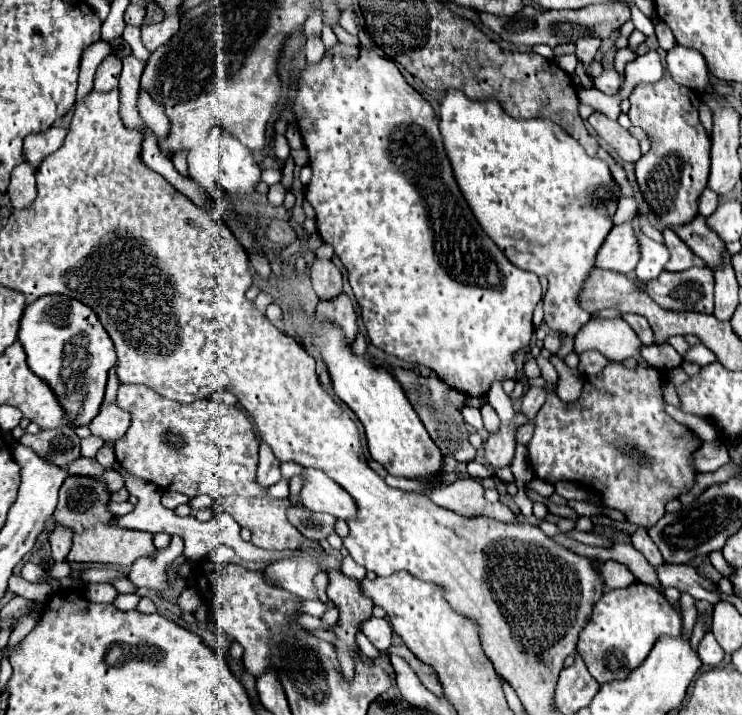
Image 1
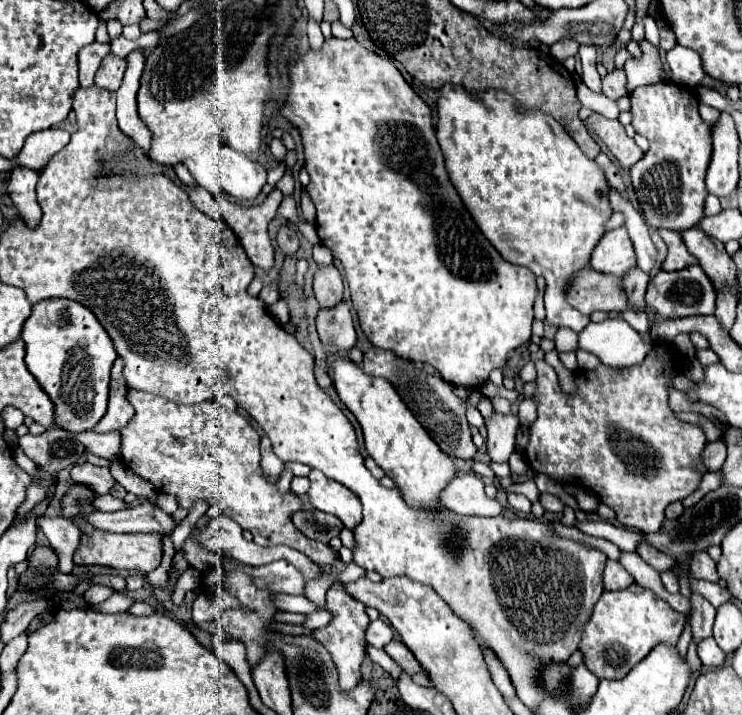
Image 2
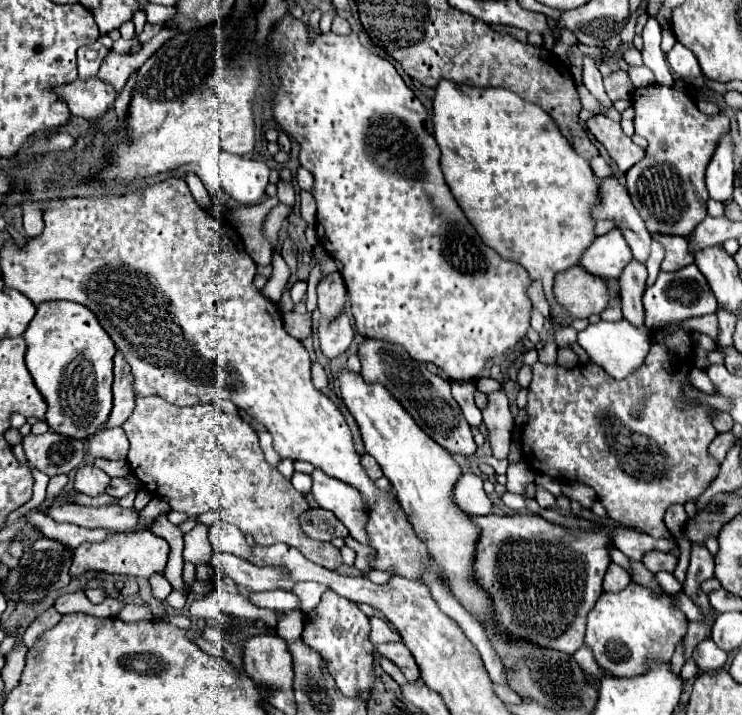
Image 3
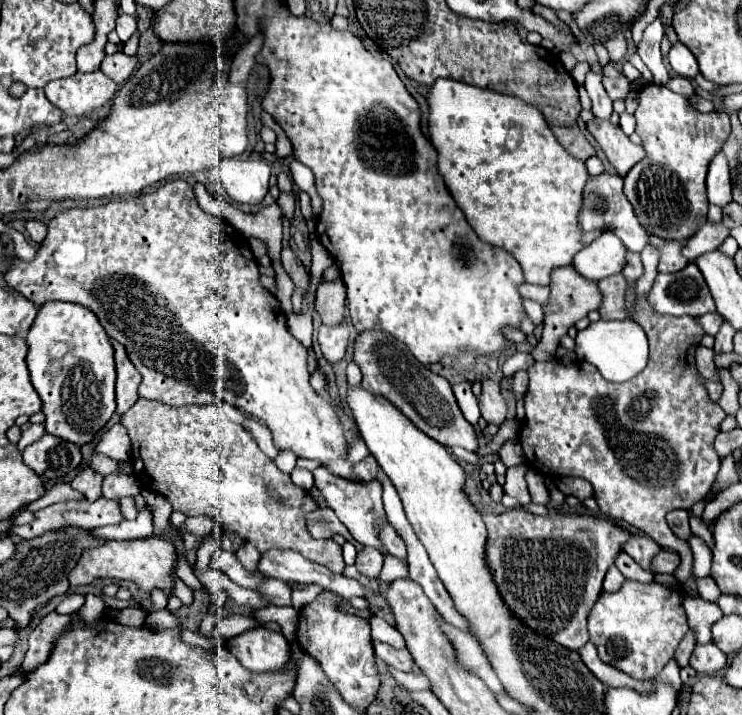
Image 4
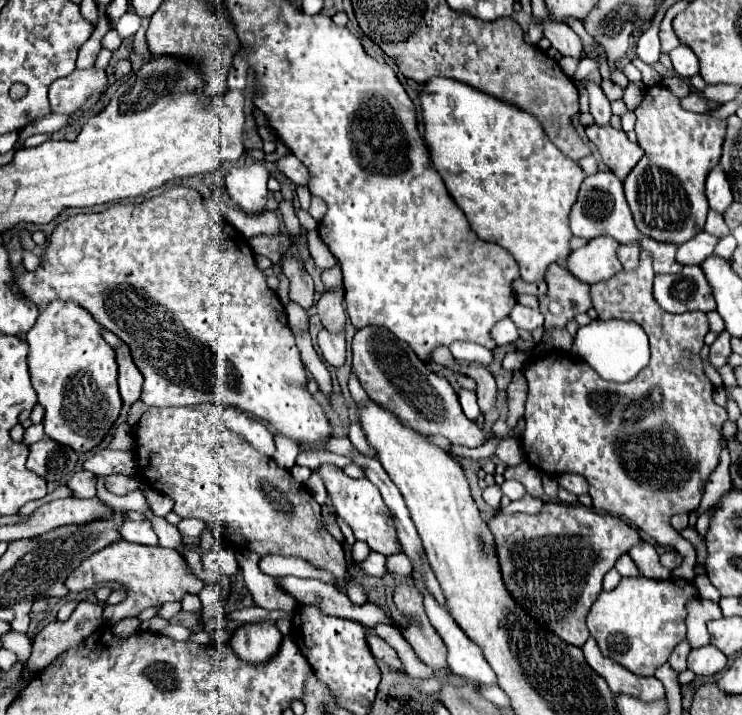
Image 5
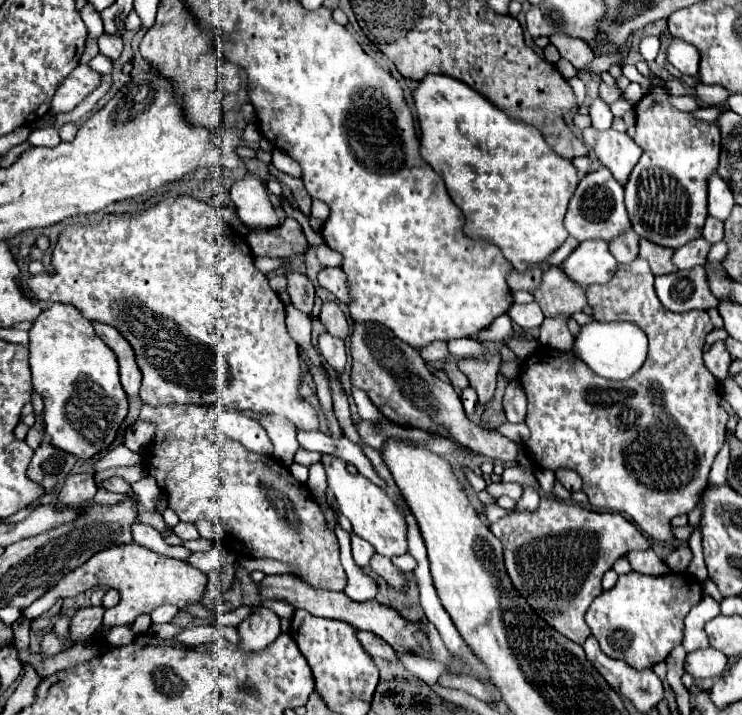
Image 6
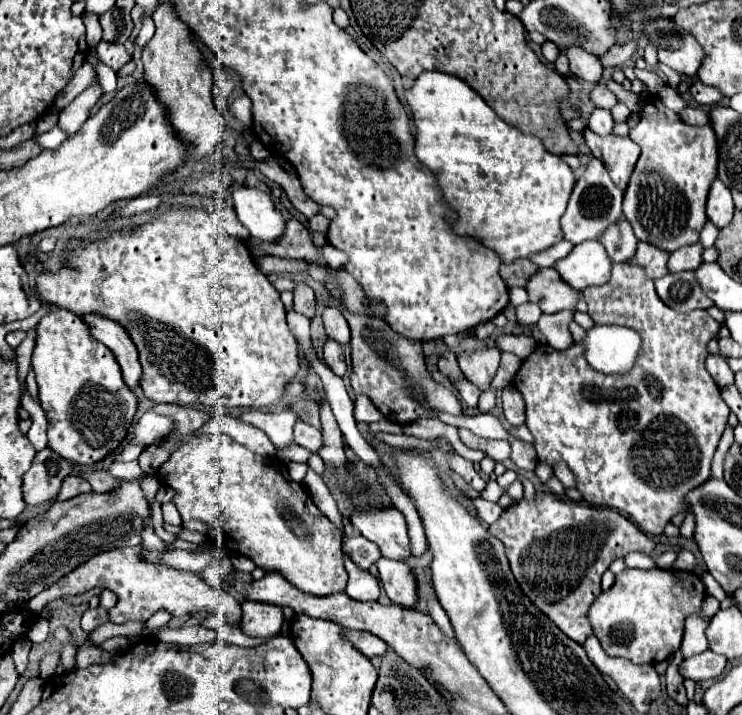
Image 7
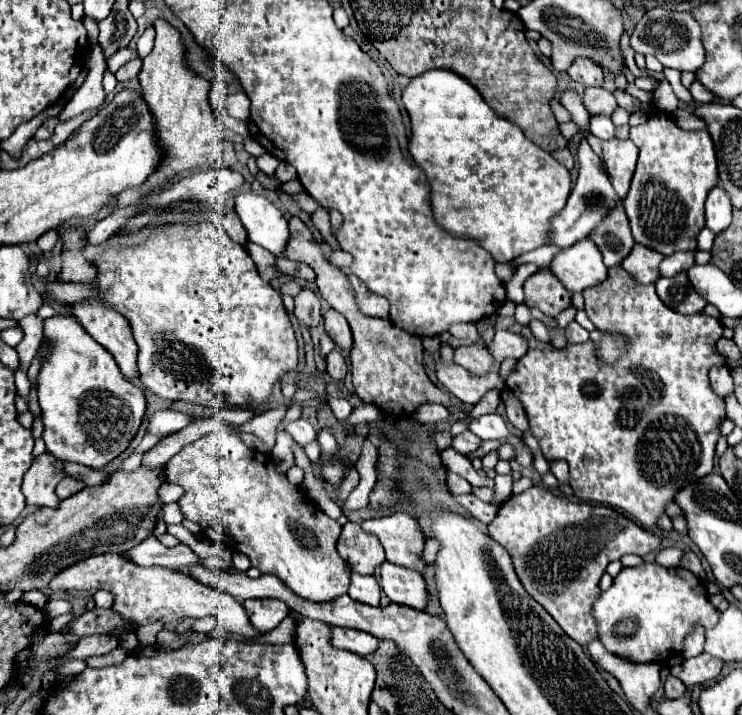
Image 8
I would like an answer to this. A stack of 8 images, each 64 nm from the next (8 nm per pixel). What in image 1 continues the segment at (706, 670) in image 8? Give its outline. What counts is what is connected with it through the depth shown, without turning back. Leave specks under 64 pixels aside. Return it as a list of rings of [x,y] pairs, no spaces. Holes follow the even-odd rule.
[[[712,632],[704,634],[704,638],[702,638],[700,646],[698,646],[698,656],[700,656],[700,660],[702,660],[704,664],[708,664],[708,666],[718,666],[718,664],[722,662],[724,650],[720,648],[720,644],[718,644],[716,638],[712,636]]]

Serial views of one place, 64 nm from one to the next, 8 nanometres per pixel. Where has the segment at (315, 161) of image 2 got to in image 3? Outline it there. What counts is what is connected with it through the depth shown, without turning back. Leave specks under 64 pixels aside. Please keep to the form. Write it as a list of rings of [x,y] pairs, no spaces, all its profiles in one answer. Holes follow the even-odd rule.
[[[284,14],[280,20],[274,22],[266,46],[268,46],[268,56],[278,58],[278,78],[280,78],[280,86],[272,98],[272,116],[282,126],[284,132],[296,138],[300,146],[300,164],[314,174],[314,198],[318,204],[314,228],[320,246],[330,256],[342,262],[342,278],[346,282],[346,290],[352,302],[352,314],[358,332],[368,338],[382,338],[404,346],[414,360],[436,364],[452,380],[476,380],[476,376],[484,370],[488,358],[504,354],[526,334],[530,326],[530,308],[532,308],[532,302],[526,296],[526,288],[530,286],[532,280],[528,278],[528,272],[520,264],[502,258],[496,250],[492,250],[480,240],[474,226],[468,222],[462,208],[454,200],[440,170],[440,148],[424,128],[424,120],[428,116],[426,108],[404,84],[394,64],[366,50],[366,46],[360,44],[356,34],[338,36],[334,32],[326,32],[312,38],[310,28],[306,28],[306,22],[302,18],[292,18],[290,14]]]

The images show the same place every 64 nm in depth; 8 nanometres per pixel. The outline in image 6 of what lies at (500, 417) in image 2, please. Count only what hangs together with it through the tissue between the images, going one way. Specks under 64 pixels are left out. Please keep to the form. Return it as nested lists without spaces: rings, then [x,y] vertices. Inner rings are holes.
[[[496,352],[494,356],[486,356],[486,358],[460,358],[458,362],[460,362],[458,368],[468,376],[470,386],[478,392],[480,404],[486,406],[492,400],[496,388],[500,354]]]

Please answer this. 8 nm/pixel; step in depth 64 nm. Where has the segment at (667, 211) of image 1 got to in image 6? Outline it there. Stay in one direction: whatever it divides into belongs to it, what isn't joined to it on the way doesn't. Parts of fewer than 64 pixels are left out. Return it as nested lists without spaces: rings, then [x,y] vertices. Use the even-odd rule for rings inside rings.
[[[646,36],[646,38],[642,40],[642,44],[640,44],[640,54],[644,56],[644,60],[646,60],[648,64],[652,64],[652,62],[656,60],[658,50],[660,50],[660,40],[658,40],[658,36]],[[652,88],[634,110],[634,142],[644,150],[644,154],[624,186],[624,204],[632,228],[640,238],[676,250],[702,236],[704,220],[708,216],[708,178],[718,168],[720,132],[716,124],[700,122],[688,112],[672,108],[668,92],[662,88]]]

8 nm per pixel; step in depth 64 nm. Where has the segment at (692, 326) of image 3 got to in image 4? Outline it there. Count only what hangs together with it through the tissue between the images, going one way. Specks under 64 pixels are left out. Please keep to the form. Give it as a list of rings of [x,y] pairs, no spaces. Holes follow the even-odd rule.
[[[712,312],[712,314],[704,314],[704,316],[700,318],[700,324],[704,326],[706,334],[716,334],[716,332],[720,330],[722,322],[724,322],[724,318],[722,318],[718,312]]]

